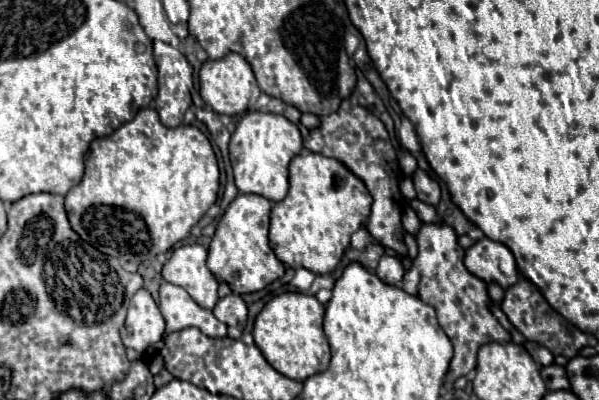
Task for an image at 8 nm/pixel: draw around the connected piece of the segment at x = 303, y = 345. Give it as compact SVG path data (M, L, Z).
M283 292L271 298L257 314L253 326L255 346L263 352L265 360L283 376L293 380L307 380L329 366L331 350L323 332L323 304L303 292Z

